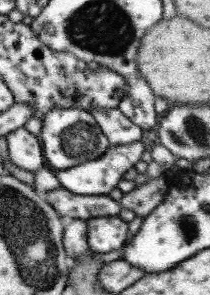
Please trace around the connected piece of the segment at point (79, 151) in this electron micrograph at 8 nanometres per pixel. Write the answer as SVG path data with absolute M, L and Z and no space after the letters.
M51 109L43 115L41 133L37 135L45 166L56 170L69 169L74 165L97 160L107 151L109 143L97 125L94 117L81 109Z

